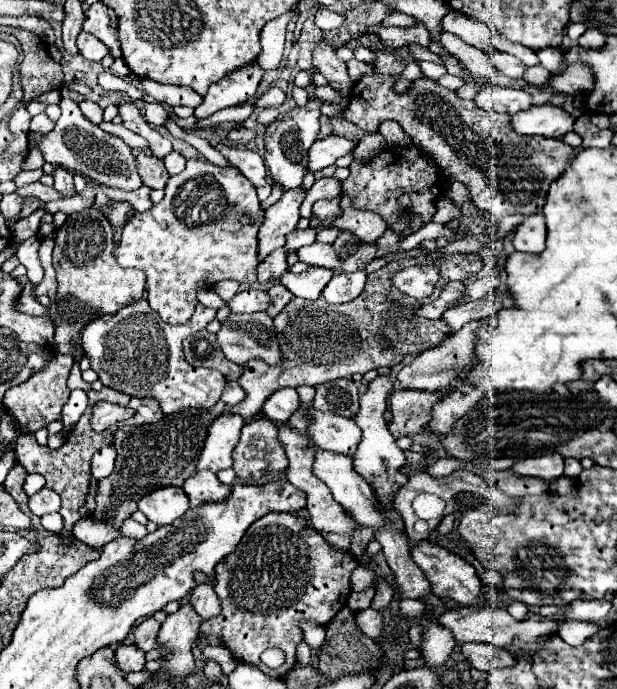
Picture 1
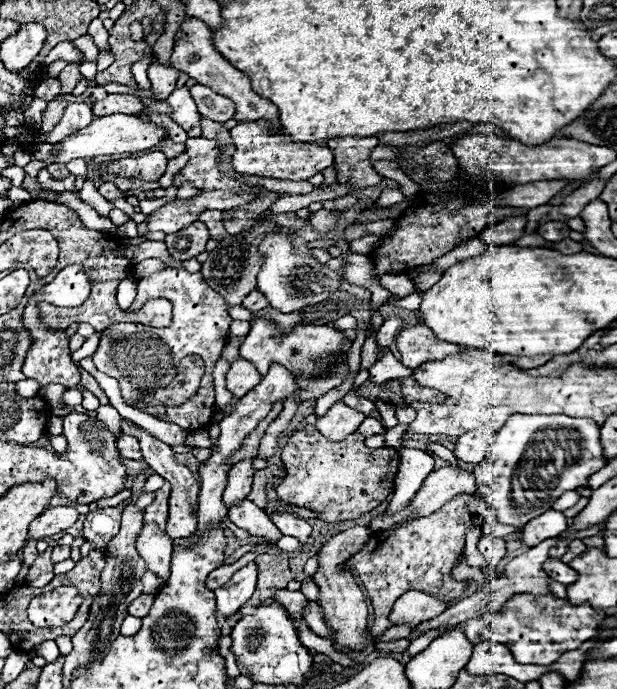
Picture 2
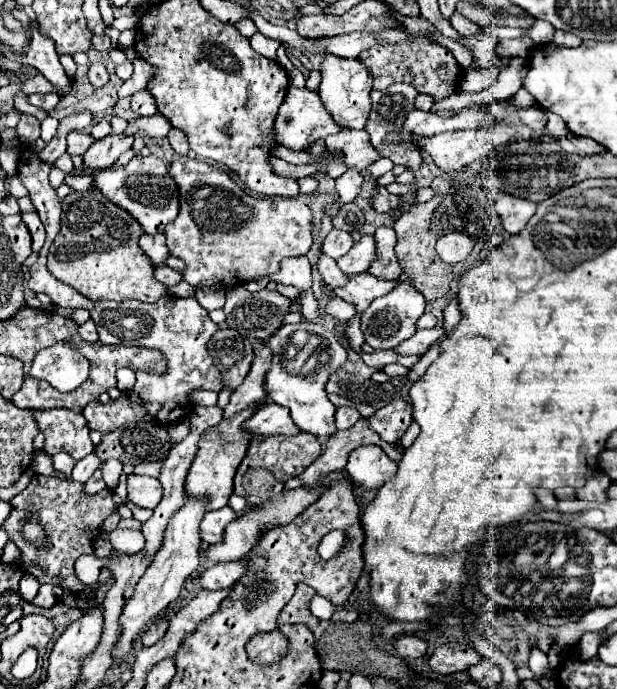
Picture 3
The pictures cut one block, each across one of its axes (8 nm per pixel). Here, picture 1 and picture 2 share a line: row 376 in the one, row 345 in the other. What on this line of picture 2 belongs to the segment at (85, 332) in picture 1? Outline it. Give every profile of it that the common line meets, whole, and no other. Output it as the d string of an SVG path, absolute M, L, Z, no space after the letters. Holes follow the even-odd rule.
M164 268L148 278L137 281L137 295L130 311L137 312L149 299L165 298L174 304L172 324L168 328L152 328L142 324L112 324L102 330L94 364L100 372L114 376L120 382L122 398L128 406L146 400L162 384L170 384L176 374L176 366L168 360L168 354L198 354L206 366L214 366L222 354L224 340L230 328L228 304L218 296L200 276L178 268Z

